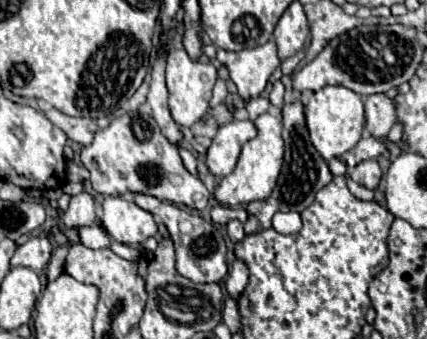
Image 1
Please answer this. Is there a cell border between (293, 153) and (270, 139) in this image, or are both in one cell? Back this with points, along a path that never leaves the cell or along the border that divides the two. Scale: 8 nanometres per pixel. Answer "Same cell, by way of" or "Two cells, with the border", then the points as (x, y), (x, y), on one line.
Two cells, with the border (244, 206), (254, 203), (256, 200), (265, 200), (270, 196), (281, 174), (284, 143), (282, 138), (282, 119), (279, 114)

